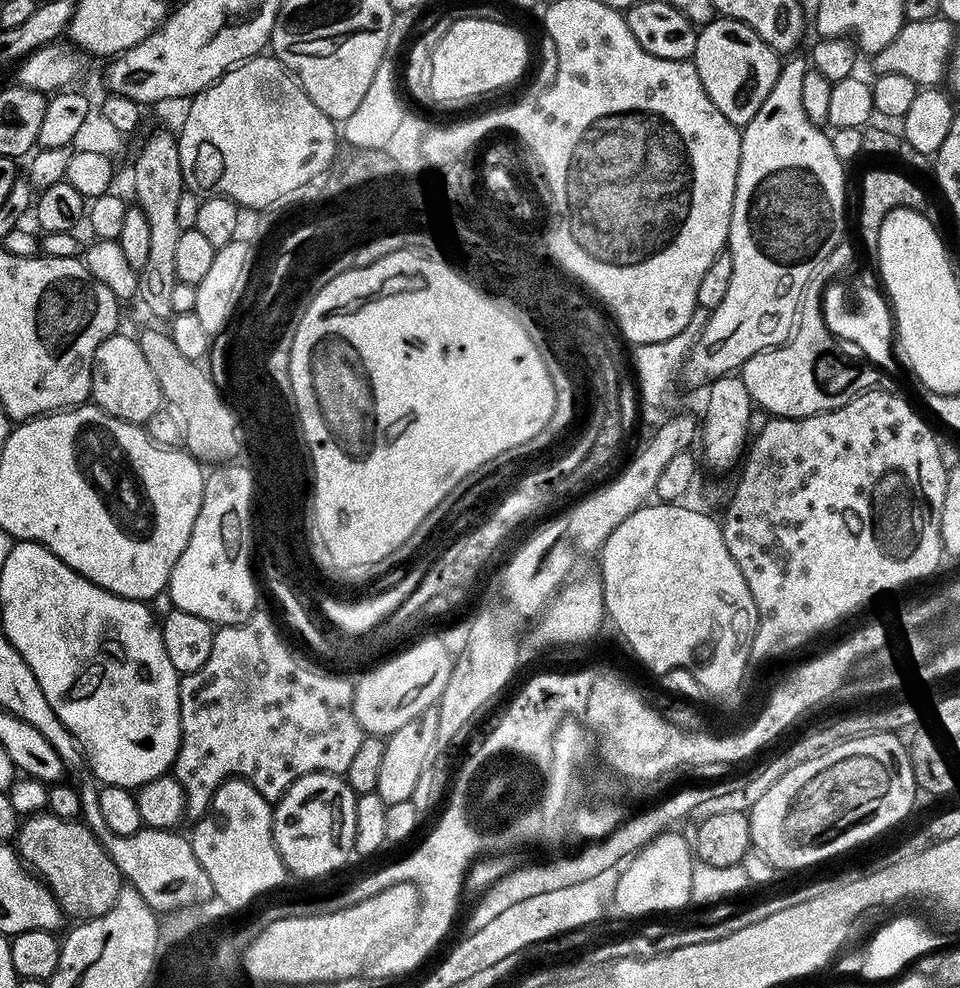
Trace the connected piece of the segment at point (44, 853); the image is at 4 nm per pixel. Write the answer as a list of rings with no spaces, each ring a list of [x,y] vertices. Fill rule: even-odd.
[[[47,810],[33,814],[19,825],[14,837],[14,847],[21,861],[47,884],[69,917],[77,916],[75,919],[80,922],[93,920],[95,916],[106,914],[106,910],[114,906],[122,887],[118,866],[114,866],[110,854],[100,844],[98,837],[79,819],[63,820]]]

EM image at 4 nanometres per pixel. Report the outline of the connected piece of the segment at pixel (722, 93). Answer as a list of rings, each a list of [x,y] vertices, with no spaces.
[[[723,15],[715,19],[697,31],[691,63],[698,70],[710,102],[722,110],[725,121],[732,126],[745,126],[758,113],[774,86],[782,60],[746,22]]]

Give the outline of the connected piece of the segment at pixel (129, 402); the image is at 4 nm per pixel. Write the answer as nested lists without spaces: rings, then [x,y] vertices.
[[[113,334],[105,338],[98,346],[96,357],[92,359],[92,394],[95,407],[111,416],[122,418],[131,424],[147,425],[150,414],[158,410],[162,403],[160,383],[146,362],[139,343],[128,336]]]

